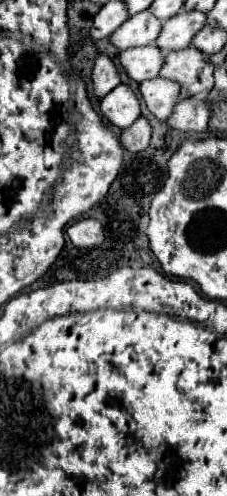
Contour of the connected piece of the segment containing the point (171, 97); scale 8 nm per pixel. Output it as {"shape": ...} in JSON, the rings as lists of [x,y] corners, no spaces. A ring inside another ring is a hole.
{"shape":[[[164,77],[142,81],[140,93],[142,93],[148,109],[158,119],[168,119],[172,115],[172,109],[180,101],[180,87],[176,85],[176,81],[168,81]]]}

